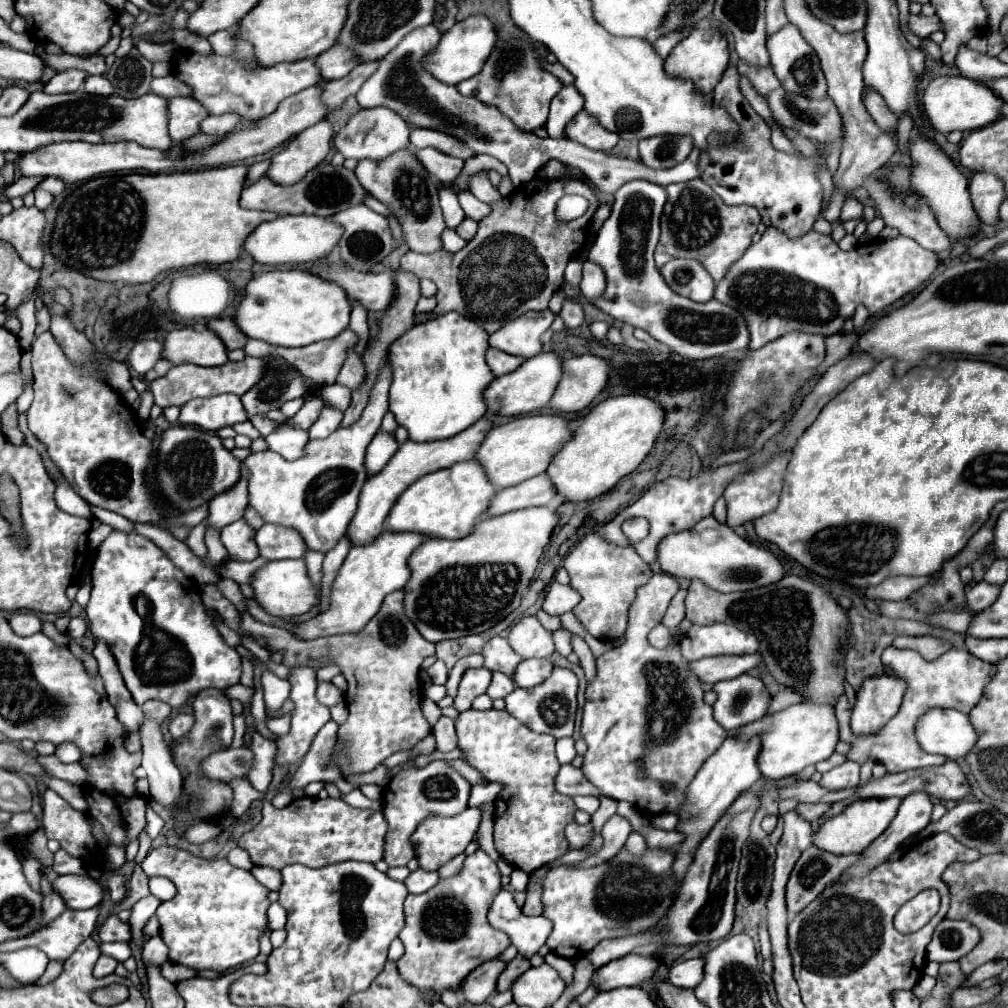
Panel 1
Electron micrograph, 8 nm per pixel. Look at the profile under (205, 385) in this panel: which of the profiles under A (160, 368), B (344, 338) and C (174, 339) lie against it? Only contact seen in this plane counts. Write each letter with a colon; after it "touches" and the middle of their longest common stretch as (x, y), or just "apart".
A: touches (160, 376)
B: touches (256, 356)
C: touches (200, 364)

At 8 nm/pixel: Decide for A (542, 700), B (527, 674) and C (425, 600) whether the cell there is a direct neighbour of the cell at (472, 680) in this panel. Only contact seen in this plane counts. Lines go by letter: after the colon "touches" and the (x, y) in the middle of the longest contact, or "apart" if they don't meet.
A: apart
B: apart
C: apart

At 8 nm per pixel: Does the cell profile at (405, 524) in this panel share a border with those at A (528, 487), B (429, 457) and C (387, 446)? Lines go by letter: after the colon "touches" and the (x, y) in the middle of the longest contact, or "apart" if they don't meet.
A: touches (490, 502)
B: touches (416, 480)
C: apart

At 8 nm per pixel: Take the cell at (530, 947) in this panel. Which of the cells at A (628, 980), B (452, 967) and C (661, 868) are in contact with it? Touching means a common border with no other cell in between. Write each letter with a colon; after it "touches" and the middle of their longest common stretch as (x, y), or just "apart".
A: apart
B: touches (491, 924)
C: touches (551, 924)

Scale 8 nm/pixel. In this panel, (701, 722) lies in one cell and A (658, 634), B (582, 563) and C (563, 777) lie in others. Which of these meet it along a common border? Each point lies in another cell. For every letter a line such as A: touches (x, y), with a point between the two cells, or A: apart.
A: touches (650, 643)
B: touches (633, 603)
C: touches (590, 783)

